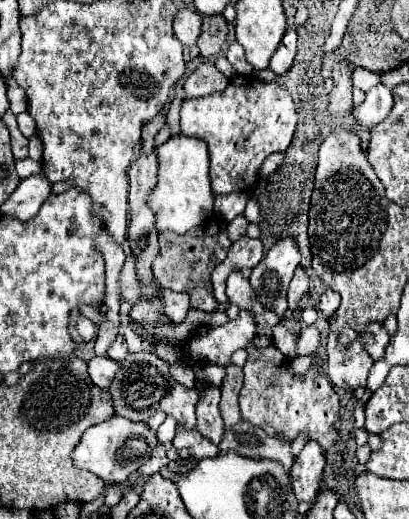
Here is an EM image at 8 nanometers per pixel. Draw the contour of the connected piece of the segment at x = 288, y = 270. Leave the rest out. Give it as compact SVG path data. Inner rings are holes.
M282 239L266 253L250 275L250 285L256 293L256 299L264 309L276 313L280 319L284 319L288 311L286 291L298 263L300 253L296 243L292 239Z

